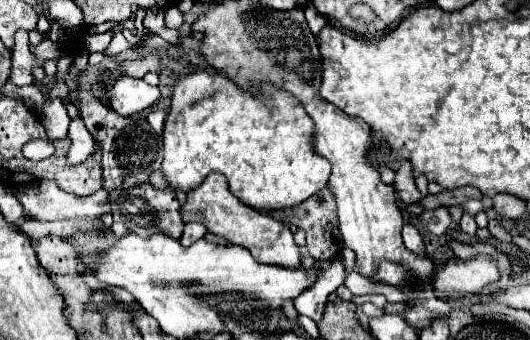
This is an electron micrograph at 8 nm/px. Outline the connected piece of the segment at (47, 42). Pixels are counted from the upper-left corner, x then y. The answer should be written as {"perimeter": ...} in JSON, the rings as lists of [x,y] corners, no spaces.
{"perimeter":[[[43,39],[37,47],[31,47],[31,51],[43,60],[57,59],[61,55],[59,47],[51,39]]]}

